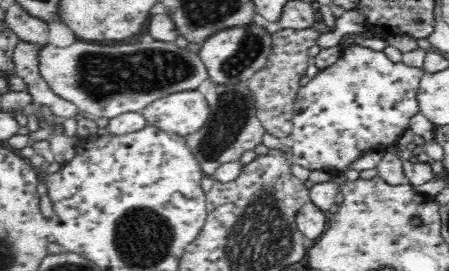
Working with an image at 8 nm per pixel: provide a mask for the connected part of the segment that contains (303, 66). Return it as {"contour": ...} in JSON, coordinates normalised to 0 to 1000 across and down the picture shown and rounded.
{"contour":[[[697,92],[675,111],[635,103],[617,114],[606,144],[608,188],[590,247],[563,269],[550,295],[563,347],[570,351],[572,432],[581,439],[590,483],[633,520],[650,494],[655,387],[661,332],[668,325],[668,292],[679,277],[686,244],[697,236],[686,188],[708,162],[713,133],[715,118],[706,118]]]}

